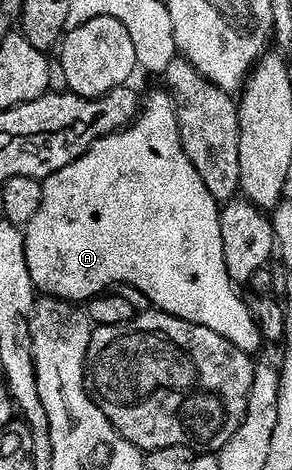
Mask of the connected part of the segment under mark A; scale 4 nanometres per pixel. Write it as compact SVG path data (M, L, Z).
M164 88L157 89L149 98L144 98L143 108L133 118L132 122L117 133L112 133L106 137L100 137L87 152L79 159L75 159L67 167L63 167L58 173L51 174L43 181L43 203L31 219L29 225L24 226L25 246L27 247L27 267L31 267L31 279L33 285L46 297L57 297L61 301L72 301L74 303L88 303L94 297L108 294L112 285L130 285L133 289L138 289L147 300L150 301L154 310L170 313L173 317L183 319L192 325L207 327L207 331L215 331L215 335L223 335L239 351L250 355L257 355L263 346L261 336L261 326L250 313L248 304L243 300L233 281L229 278L227 263L223 259L223 231L221 230L221 209L219 203L207 191L207 183L199 179L199 171L187 159L187 151L183 151L181 142L181 124L177 118L177 103L173 99L172 93Z

